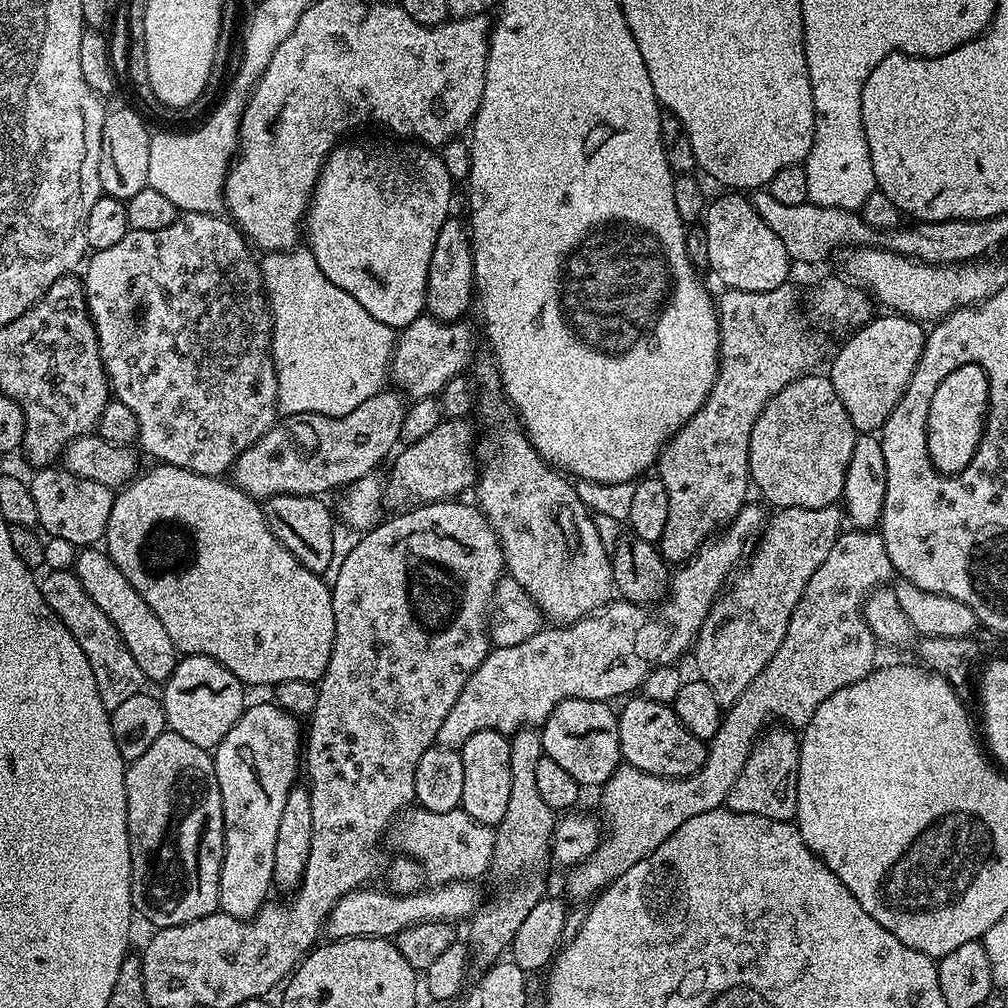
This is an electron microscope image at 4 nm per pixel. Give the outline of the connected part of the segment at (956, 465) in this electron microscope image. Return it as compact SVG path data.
M963 364L951 369L948 376L937 383L934 390L934 398L930 402L930 414L928 415L928 453L932 459L932 465L939 472L955 474L961 472L974 458L976 447L984 437L984 422L988 415L988 376L976 364Z

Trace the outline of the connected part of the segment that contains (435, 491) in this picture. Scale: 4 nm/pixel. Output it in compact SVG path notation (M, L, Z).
M444 418L430 434L413 444L401 447L395 453L391 461L392 473L388 480L386 478L386 487L383 489L383 499L389 509L392 507L392 510L404 510L409 506L435 504L441 500L459 497L459 492L464 492L467 488L469 491L475 485L478 479L478 456L474 448L472 452L472 428L468 422L464 418Z

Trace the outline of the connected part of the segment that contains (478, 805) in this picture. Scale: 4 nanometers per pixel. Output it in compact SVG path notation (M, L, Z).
M487 728L475 732L459 749L464 767L460 807L470 818L480 824L495 826L502 822L506 806L510 802L510 746L509 737Z

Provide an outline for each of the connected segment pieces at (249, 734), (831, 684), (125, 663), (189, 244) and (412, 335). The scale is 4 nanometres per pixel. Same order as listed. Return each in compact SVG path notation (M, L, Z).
M279 704L245 707L230 734L214 749L216 777L224 811L224 861L220 871L219 911L249 920L273 891L274 842L286 794L297 783L296 767L302 764L302 724Z
M841 531L834 546L830 546L830 554L826 554L826 562L822 562L822 566L814 570L810 582L806 582L806 590L802 590L802 598L798 598L798 606L794 606L790 626L786 626L786 638L782 638L782 646L778 646L774 658L766 662L758 678L754 678L754 682L750 682L744 693L723 713L718 734L707 745L708 757L704 759L704 765L692 776L669 778L646 774L622 762L599 789L606 831L600 837L599 846L585 860L567 869L568 877L564 880L564 888L569 896L567 899L591 901L597 893L626 874L634 862L642 862L642 858L658 850L658 846L662 846L662 842L666 842L666 838L670 838L670 834L674 834L682 822L721 807L727 801L730 786L738 782L738 774L742 774L742 766L746 766L746 758L750 758L753 744L773 722L783 722L796 730L803 729L810 718L814 718L814 710L818 710L818 706L822 706L830 694L869 676L878 664L878 641L864 619L864 598L875 588L887 585L893 576L890 554L886 554L886 546L879 531Z
M72 570L49 571L48 577L40 580L40 589L46 602L54 610L54 614L74 634L74 642L82 646L82 654L86 654L86 662L90 662L90 670L94 670L94 682L98 686L98 698L102 698L102 706L114 709L122 706L126 698L134 698L145 687L146 679L134 655L130 654L126 642L119 636L114 622L107 617L91 600Z
M186 212L177 215L170 226L162 226L162 230L130 230L122 242L101 252L93 251L87 257L82 272L84 297L92 324L96 328L100 357L108 375L110 392L134 414L138 444L153 456L153 461L188 468L203 476L223 477L237 458L250 446L254 446L254 442L258 442L258 438L262 438L262 434L266 434L266 430L270 430L278 419L278 378L272 361L272 312L268 308L257 257L252 257L251 251L253 249L244 233L231 219L210 212Z
M430 315L419 316L410 326L406 326L396 337L396 349L392 352L392 362L390 365L390 380L405 397L413 401L424 397L439 397L440 391L450 382L450 378L461 375L465 371L464 367L472 360L472 351L476 348L476 340L472 337L470 329L464 322L445 322L436 320Z

